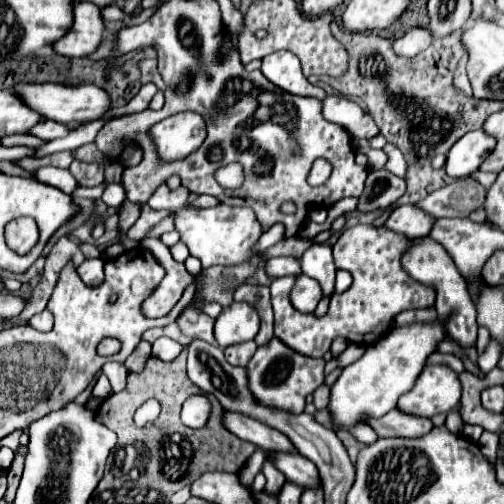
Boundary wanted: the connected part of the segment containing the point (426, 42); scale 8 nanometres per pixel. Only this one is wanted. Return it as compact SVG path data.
M415 27L415 29L407 31L401 39L397 39L397 41L393 43L393 47L395 47L397 55L401 55L401 57L413 57L413 55L417 55L419 51L427 49L427 47L431 45L431 39L433 39L433 37L431 37L429 29L425 29L425 27Z

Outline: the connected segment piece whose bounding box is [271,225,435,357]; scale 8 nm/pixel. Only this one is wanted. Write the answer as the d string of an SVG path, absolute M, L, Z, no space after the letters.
M357 225L357 227L347 229L339 237L339 241L335 243L335 267L349 271L353 277L353 285L345 293L331 297L329 311L321 319L317 319L313 313L303 315L291 305L289 291L295 283L295 277L275 279L271 283L271 305L273 305L273 313L275 313L275 337L305 357L323 357L325 351L329 349L327 345L331 345L333 337L347 337L347 341L351 341L351 343L365 345L365 337L383 337L389 331L389 323L397 313L407 311L407 309L429 309L429 307L433 307L435 305L435 291L431 287L425 287L423 283L417 283L401 267L401 255L405 251L405 245L409 245L409 243L413 243L413 239L409 239L401 233L389 231L387 227L375 229L373 225Z

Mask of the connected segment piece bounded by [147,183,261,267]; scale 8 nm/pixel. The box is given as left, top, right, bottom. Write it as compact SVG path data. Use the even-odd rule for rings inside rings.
M161 183L161 187L157 187L157 193L153 193L147 201L152 209L173 209L175 215L175 229L181 233L181 241L189 247L189 253L193 257L197 257L203 267L213 267L213 265L237 265L247 261L249 257L253 257L253 245L257 243L257 239L261 237L261 225L255 217L255 213L249 207L213 207L213 209L191 209L189 203L189 189L179 187L177 191L171 191L165 183Z

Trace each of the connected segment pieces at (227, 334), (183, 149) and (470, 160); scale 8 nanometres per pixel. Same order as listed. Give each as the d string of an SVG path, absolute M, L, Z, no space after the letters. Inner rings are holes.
M231 303L215 319L215 339L221 349L255 339L259 331L259 313L249 303Z
M179 113L153 125L151 137L165 161L183 159L201 147L205 139L205 121L197 113Z
M483 129L469 131L451 147L447 155L445 173L453 179L469 177L471 173L479 171L489 151L493 151L493 145L497 145L497 141L491 135L487 135Z

